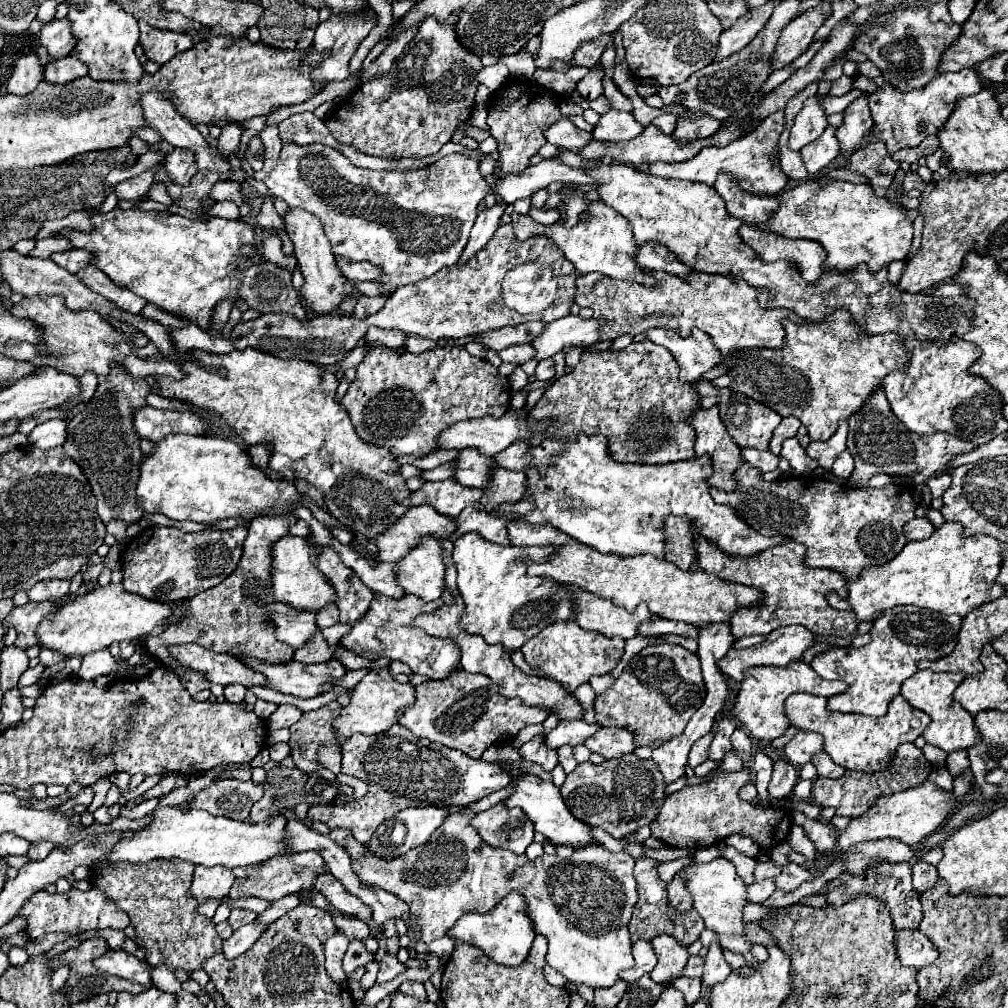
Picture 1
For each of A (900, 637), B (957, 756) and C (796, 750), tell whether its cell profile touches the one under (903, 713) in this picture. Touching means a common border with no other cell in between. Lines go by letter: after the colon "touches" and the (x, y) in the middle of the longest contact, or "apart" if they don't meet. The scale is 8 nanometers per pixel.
A: touches (860, 713)
B: apart
C: touches (817, 733)

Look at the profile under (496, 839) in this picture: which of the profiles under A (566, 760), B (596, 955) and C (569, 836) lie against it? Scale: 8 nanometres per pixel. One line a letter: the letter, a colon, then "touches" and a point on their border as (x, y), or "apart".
A: apart
B: touches (489, 843)
C: touches (523, 811)

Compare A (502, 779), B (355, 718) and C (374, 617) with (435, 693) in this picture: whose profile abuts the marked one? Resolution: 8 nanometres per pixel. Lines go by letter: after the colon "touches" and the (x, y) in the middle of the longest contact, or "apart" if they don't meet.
A: touches (436, 742)
B: touches (406, 705)
C: touches (444, 678)

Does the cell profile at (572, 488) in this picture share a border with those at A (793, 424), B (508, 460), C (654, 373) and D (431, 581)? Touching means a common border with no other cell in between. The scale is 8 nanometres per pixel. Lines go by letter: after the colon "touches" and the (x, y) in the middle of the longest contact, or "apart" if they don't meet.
A: apart
B: touches (529, 458)
C: touches (609, 450)
D: apart

